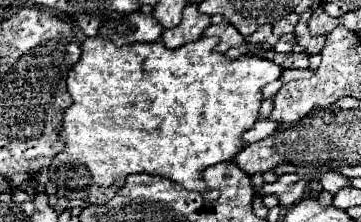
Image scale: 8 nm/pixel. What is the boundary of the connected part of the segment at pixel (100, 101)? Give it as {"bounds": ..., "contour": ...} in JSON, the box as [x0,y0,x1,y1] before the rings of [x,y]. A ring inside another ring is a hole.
{"bounds":[49,37,283,205],"contour":[[[101,37],[85,39],[83,45],[81,45],[81,59],[79,59],[77,65],[73,65],[73,69],[67,75],[67,89],[69,89],[69,93],[73,97],[73,105],[65,109],[63,123],[61,123],[61,133],[59,133],[61,141],[65,143],[65,151],[57,153],[51,167],[49,167],[49,177],[57,185],[57,195],[67,197],[67,199],[89,199],[95,205],[105,203],[125,183],[127,175],[145,171],[145,173],[155,173],[155,175],[167,177],[171,181],[177,181],[189,191],[201,191],[205,201],[217,199],[219,193],[205,189],[205,183],[201,181],[201,171],[205,167],[209,167],[209,165],[215,165],[215,163],[221,163],[221,161],[231,161],[243,149],[241,135],[247,129],[251,129],[251,125],[257,121],[257,113],[259,113],[259,105],[261,105],[261,99],[259,99],[261,97],[261,87],[275,81],[275,79],[279,79],[283,69],[279,65],[267,61],[267,59],[259,59],[259,57],[253,57],[253,55],[241,55],[237,59],[227,59],[225,55],[213,51],[215,45],[217,45],[217,37],[201,37],[199,41],[187,43],[187,45],[179,47],[179,49],[167,49],[161,41],[157,41],[157,43],[131,43],[131,45],[117,47],[115,43],[111,43],[107,39],[101,39]]]}

